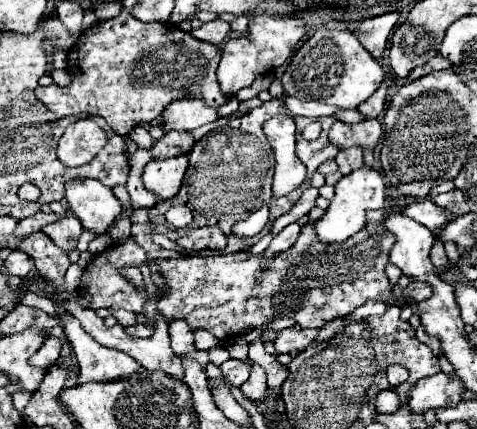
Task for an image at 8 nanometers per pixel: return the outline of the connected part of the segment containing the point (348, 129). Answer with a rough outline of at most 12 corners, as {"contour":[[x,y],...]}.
{"contour":[[335,122],[329,140],[337,148],[375,150],[381,122]]}

